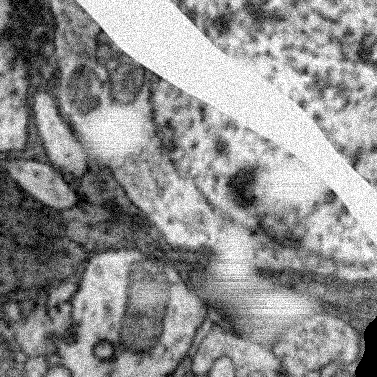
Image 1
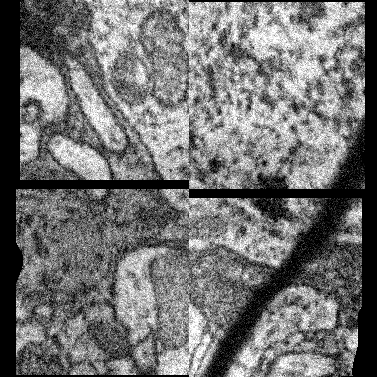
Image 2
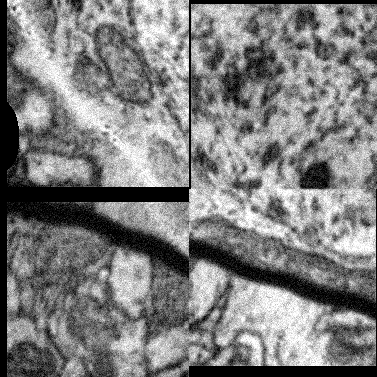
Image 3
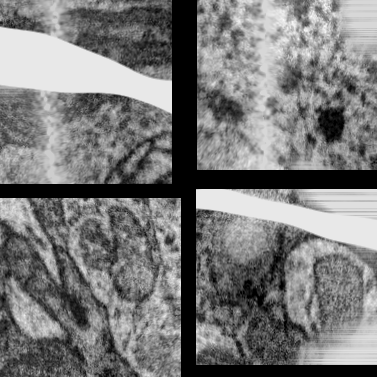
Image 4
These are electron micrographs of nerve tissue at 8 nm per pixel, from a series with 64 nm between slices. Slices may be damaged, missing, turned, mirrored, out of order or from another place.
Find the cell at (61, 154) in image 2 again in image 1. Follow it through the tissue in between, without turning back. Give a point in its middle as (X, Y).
(40, 180)

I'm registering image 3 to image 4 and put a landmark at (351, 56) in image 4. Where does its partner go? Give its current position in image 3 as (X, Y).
(337, 103)

